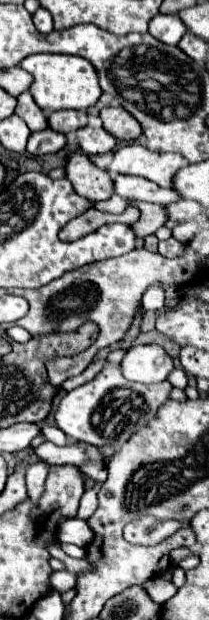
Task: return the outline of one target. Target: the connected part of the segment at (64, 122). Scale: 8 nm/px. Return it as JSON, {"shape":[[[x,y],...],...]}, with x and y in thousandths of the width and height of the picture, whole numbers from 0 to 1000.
{"shape":[[[268,179],[230,189],[230,205],[278,215],[373,211],[411,202],[411,179]]]}

